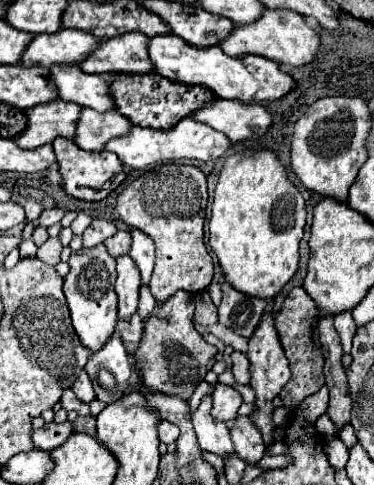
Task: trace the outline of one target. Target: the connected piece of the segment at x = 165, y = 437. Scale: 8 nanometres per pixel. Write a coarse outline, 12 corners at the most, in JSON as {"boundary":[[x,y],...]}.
{"boundary":[[161,421],[159,439],[171,445],[179,437],[179,427]]}

